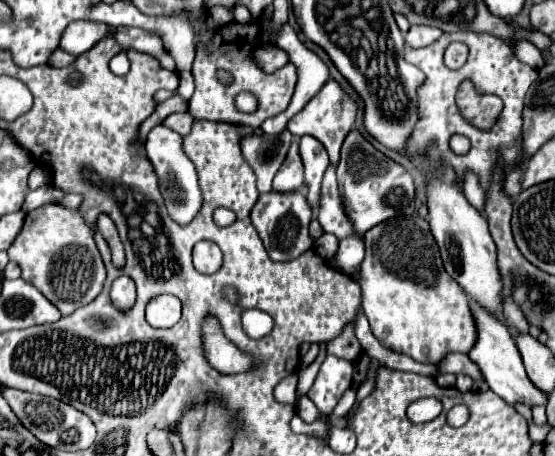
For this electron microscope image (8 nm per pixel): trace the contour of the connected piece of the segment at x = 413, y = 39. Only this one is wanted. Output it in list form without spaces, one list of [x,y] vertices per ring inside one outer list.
[[[410,26],[406,34],[406,44],[410,48],[424,48],[432,42],[436,42],[444,32],[440,28],[430,28],[430,26]]]

